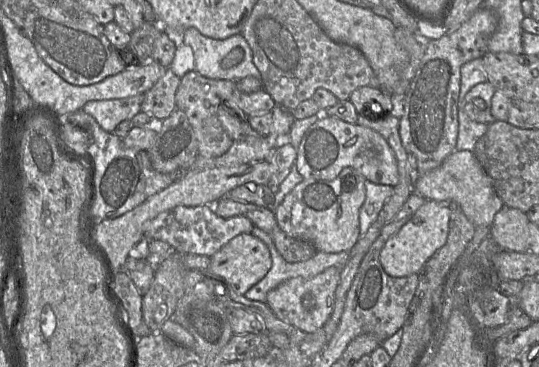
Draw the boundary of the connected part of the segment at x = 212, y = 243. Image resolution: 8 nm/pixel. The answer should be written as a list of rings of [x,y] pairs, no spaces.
[[[207,205],[177,206],[158,214],[146,223],[144,237],[165,241],[181,254],[211,257],[234,237],[242,233],[251,233],[253,227],[253,223],[245,216],[222,218]]]

